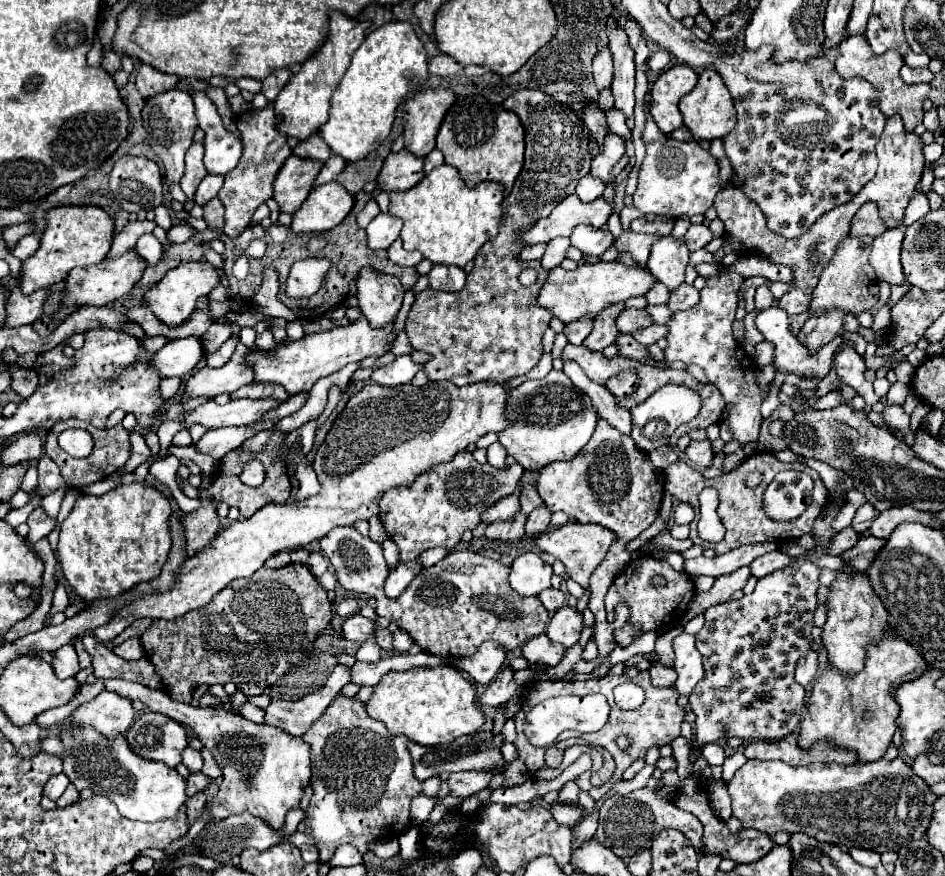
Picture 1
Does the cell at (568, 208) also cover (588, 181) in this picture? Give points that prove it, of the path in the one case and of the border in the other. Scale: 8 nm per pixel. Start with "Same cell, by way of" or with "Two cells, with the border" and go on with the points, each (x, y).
Two cells, with the border (575, 193), (582, 202), (587, 203), (593, 202), (602, 195)

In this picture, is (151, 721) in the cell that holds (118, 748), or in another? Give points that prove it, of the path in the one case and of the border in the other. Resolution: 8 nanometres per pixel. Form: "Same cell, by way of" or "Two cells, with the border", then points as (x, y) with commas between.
Two cells, with the border (125, 733), (128, 744), (136, 754), (148, 760), (165, 762), (170, 768), (176, 769)

